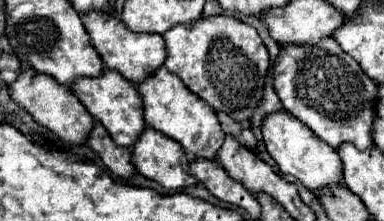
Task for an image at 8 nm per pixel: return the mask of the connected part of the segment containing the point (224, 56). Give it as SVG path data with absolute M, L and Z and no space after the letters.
M229 16L201 18L193 26L181 24L173 32L165 32L163 38L167 46L165 68L169 72L177 74L193 94L217 112L225 112L237 122L251 120L263 100L269 70L269 52L253 26Z

